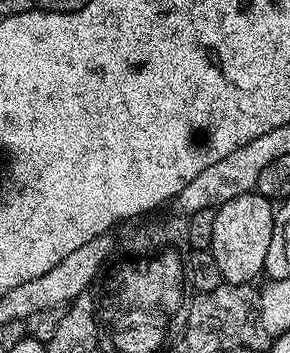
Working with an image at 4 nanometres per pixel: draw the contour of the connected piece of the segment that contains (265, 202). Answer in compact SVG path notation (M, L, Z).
M258 192L236 195L228 203L214 210L216 224L212 230L209 251L220 267L223 282L228 284L251 284L257 273L264 270L264 255L268 255L268 243L272 243L274 210L270 198L261 197Z

